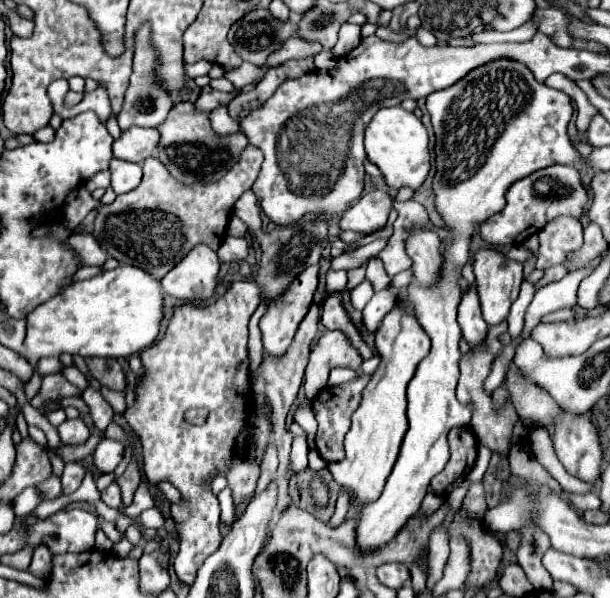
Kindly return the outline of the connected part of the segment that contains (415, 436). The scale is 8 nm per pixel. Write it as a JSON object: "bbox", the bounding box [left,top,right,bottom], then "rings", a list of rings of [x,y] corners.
{"bbox":[356,60,580,548],"rings":[[[494,60],[492,64],[482,64],[480,68],[474,68],[458,80],[456,84],[432,92],[426,98],[426,110],[432,118],[432,130],[436,136],[434,154],[436,154],[436,174],[432,182],[434,202],[436,210],[444,222],[444,228],[450,234],[448,242],[442,242],[442,268],[438,272],[438,280],[430,284],[428,288],[418,286],[412,282],[408,286],[408,306],[406,312],[410,316],[416,316],[418,324],[424,326],[424,332],[432,340],[430,354],[418,364],[412,380],[408,382],[408,432],[404,436],[398,460],[394,464],[392,474],[386,480],[382,496],[364,506],[358,528],[356,528],[356,542],[364,548],[376,548],[394,538],[394,534],[406,524],[406,520],[416,514],[420,508],[430,480],[442,472],[442,468],[448,462],[450,450],[448,450],[448,432],[454,426],[470,424],[470,410],[462,406],[456,400],[456,382],[458,382],[458,362],[462,358],[460,354],[460,326],[456,322],[456,308],[460,304],[460,278],[462,268],[470,260],[470,242],[472,236],[480,230],[482,220],[488,220],[492,214],[500,212],[506,204],[506,192],[516,182],[522,180],[522,176],[528,176],[540,168],[552,166],[552,164],[572,164],[580,160],[580,154],[570,146],[566,126],[572,118],[572,102],[570,98],[554,88],[548,88],[546,84],[540,84],[524,64],[516,64],[516,60]]]}

